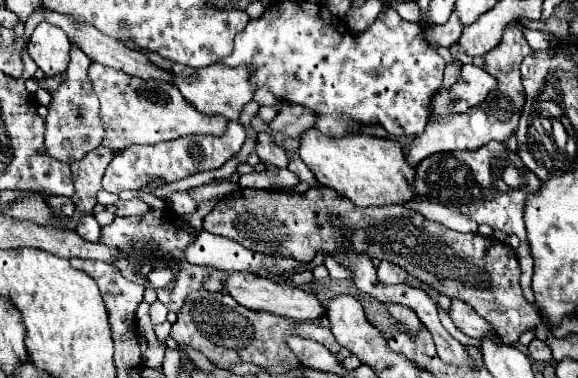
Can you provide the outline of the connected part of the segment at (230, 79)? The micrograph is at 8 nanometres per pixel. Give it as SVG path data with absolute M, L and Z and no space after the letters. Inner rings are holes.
M208 65L202 69L196 69L194 75L190 77L182 77L182 75L175 75L174 85L180 89L180 93L184 95L184 99L194 105L196 109L200 109L200 113L204 115L222 115L228 121L238 121L240 111L244 109L246 103L252 101L254 89L248 83L248 67L224 67L224 65Z

